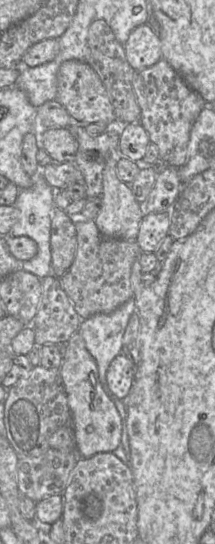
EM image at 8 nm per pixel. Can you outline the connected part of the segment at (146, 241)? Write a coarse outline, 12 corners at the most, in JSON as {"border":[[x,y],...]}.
{"border":[[168,211],[145,213],[136,242],[155,252],[169,235]]}

